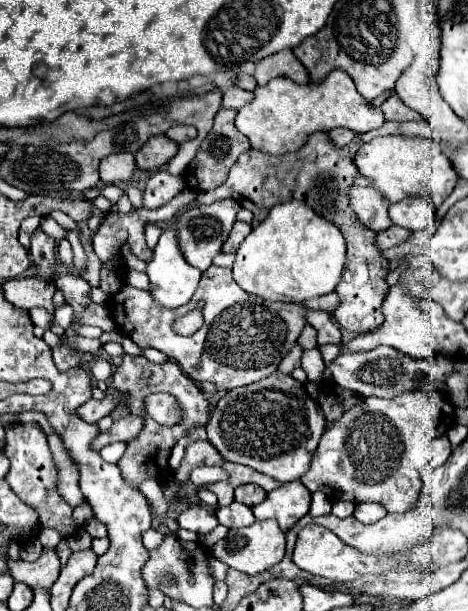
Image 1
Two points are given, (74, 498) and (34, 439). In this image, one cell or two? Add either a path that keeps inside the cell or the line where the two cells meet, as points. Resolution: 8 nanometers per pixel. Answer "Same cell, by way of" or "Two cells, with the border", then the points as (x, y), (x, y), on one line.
Two cells, with the border (47, 434), (48, 447), (50, 448), (56, 468), (56, 491), (74, 509)

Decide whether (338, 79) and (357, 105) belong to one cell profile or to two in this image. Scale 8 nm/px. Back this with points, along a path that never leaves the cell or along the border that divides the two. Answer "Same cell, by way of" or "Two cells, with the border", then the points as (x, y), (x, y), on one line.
Same cell, by way of (343, 93)

